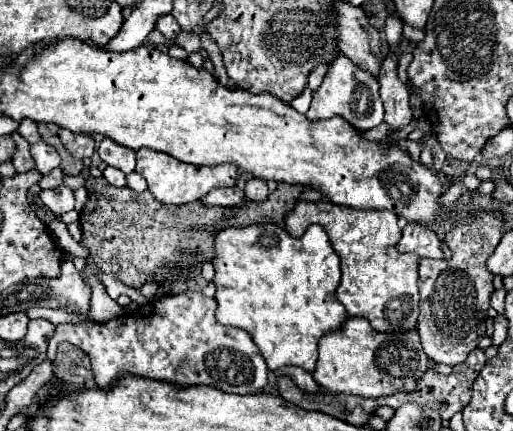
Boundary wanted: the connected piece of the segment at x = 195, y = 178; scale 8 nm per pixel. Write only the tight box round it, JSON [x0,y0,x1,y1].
[137,149,237,205]

